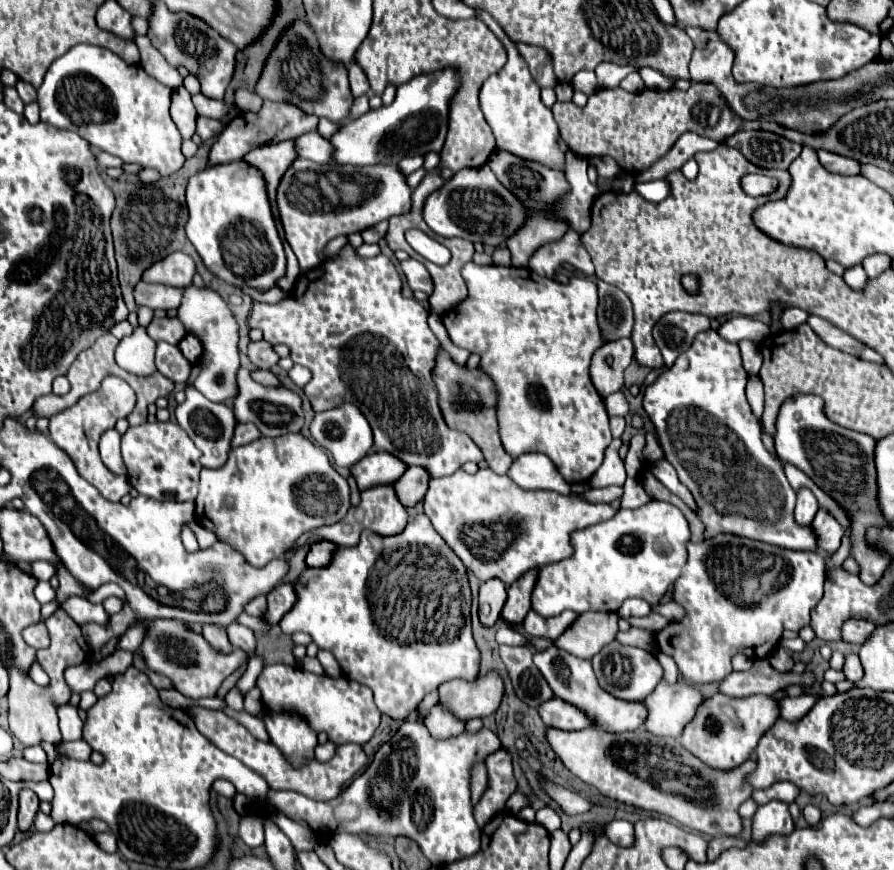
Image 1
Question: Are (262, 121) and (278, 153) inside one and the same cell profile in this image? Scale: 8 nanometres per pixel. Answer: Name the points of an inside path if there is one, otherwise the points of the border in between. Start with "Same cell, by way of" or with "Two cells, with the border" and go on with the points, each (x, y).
Two cells, with the border (244, 159), (245, 154), (248, 154), (252, 149), (254, 149), (254, 147), (273, 145), (278, 144), (279, 142), (284, 142), (285, 140), (292, 140)

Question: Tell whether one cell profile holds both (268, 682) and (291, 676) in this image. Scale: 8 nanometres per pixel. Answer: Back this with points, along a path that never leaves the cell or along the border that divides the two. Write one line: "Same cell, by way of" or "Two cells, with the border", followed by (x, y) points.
Same cell, by way of (269, 677)

